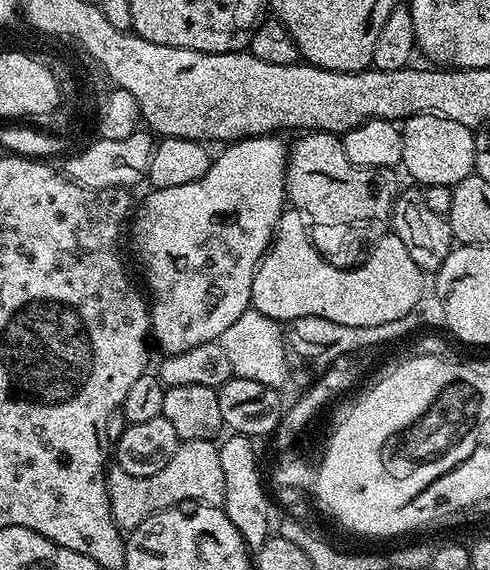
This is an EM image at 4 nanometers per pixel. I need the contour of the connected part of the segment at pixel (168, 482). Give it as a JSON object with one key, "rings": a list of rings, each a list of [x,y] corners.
{"rings":[[[212,440],[180,441],[177,452],[173,452],[173,460],[153,476],[129,476],[124,470],[108,469],[107,491],[115,522],[124,532],[135,530],[157,512],[187,504],[183,502],[222,507],[223,473],[219,447]]]}

